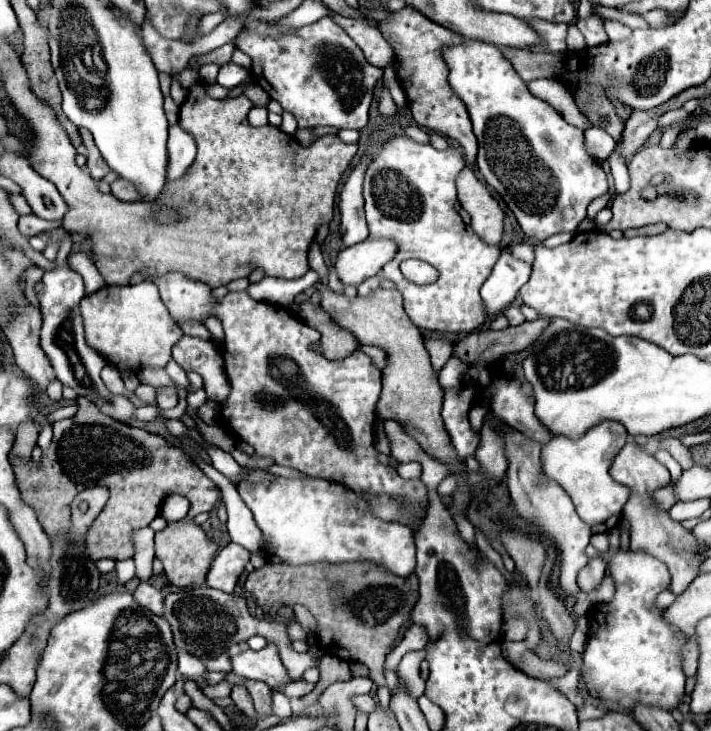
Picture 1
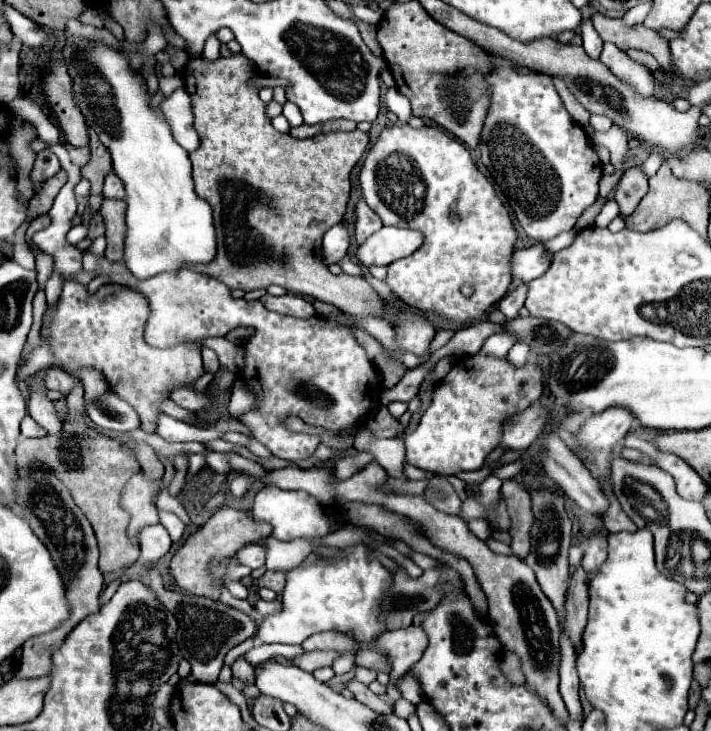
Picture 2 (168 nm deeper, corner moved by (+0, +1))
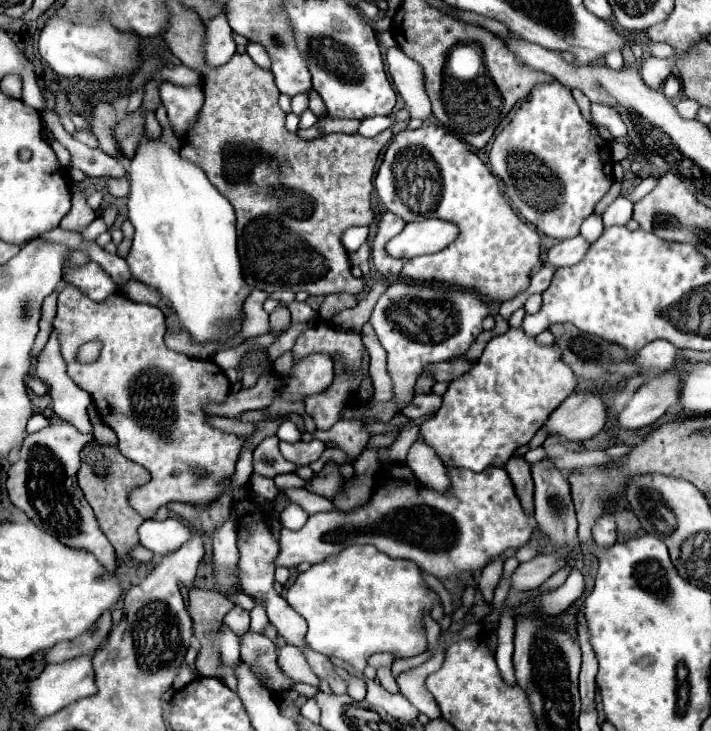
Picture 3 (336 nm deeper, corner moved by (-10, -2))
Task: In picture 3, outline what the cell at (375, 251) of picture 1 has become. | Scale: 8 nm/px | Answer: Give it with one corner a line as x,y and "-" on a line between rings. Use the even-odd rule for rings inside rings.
426,219
408,223
400,235
386,243
388,255
396,259
412,259
444,249
458,235
458,229
442,219

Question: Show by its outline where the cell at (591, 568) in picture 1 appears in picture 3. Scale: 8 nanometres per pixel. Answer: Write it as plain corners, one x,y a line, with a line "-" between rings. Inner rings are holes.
604,513
596,521
592,535
594,535
594,541
598,547
612,547
618,541
618,531
616,531
616,525
614,525
614,519
610,513

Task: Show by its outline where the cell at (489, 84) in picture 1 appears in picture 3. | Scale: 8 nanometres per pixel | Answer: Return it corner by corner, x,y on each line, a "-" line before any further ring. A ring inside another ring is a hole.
556,81
540,83
530,91
528,99
514,111
510,123
494,139
488,157
494,175
506,183
506,195
512,207
540,233
554,239
576,237
582,221
614,183
610,145
606,145
596,129
582,117
570,89

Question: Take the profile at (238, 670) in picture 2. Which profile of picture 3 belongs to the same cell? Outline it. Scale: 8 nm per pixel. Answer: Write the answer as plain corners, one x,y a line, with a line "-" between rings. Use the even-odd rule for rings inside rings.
248,631
240,637
240,645
242,661
252,667
254,675
266,689
292,686
293,680
284,675
276,665
276,645
268,637

